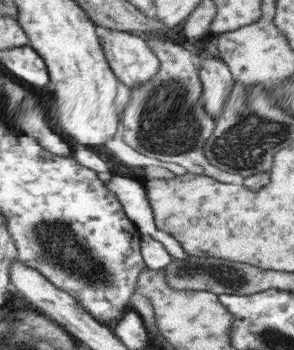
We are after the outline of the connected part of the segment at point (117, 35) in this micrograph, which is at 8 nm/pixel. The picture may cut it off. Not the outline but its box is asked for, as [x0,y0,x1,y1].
[103,31,159,89]

